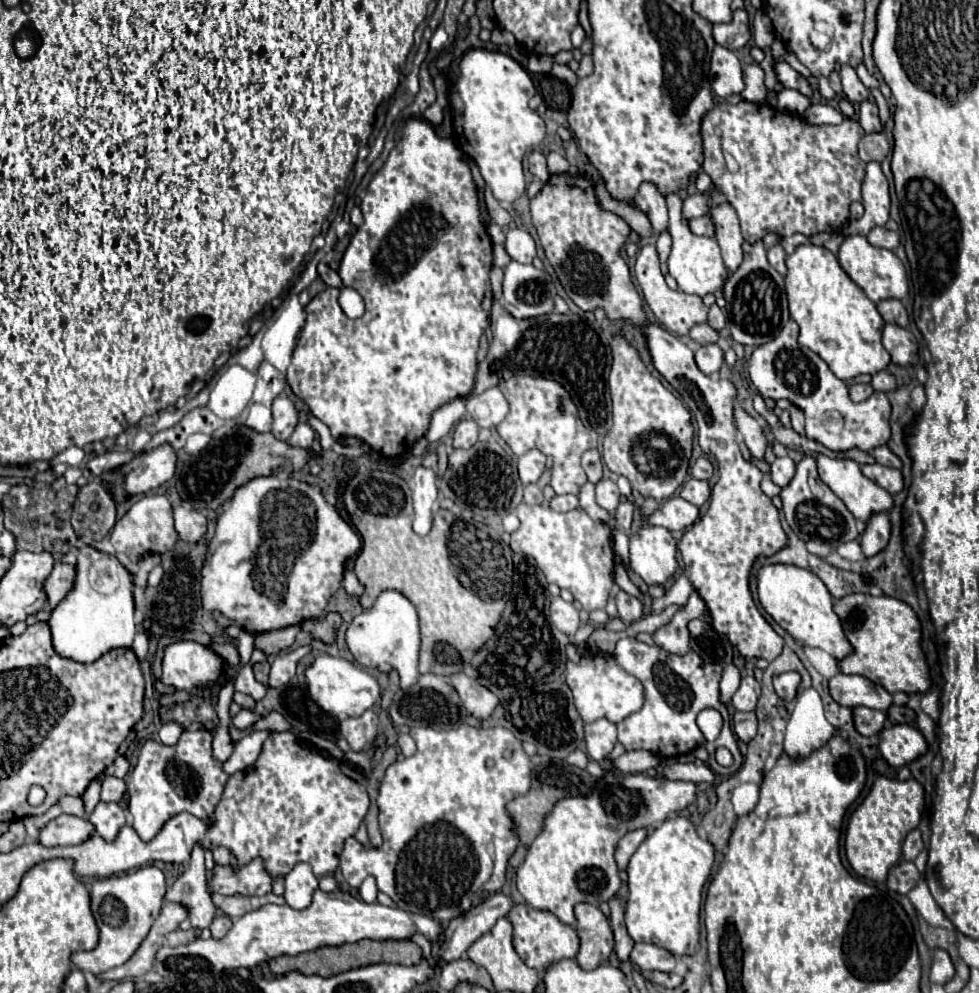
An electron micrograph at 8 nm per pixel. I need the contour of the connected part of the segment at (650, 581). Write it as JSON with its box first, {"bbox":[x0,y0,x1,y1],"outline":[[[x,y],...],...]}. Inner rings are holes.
{"bbox":[629,519,677,585],"outline":[[[635,519],[629,531],[629,563],[631,569],[647,583],[647,585],[663,585],[677,571],[677,543],[665,527],[653,527],[645,523],[645,519]]]}

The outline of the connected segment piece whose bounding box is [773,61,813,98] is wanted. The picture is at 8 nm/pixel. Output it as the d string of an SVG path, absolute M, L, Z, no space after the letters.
M779 61L779 63L773 65L773 71L775 71L777 81L779 81L783 87L787 87L787 89L797 89L797 91L801 91L805 97L812 98L813 91L811 91L811 87L809 87L807 79L805 79L803 75L795 73L795 69L793 69L789 63Z

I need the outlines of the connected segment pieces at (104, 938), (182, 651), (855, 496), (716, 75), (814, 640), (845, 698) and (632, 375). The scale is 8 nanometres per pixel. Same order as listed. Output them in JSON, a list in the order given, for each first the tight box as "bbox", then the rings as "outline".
[{"bbox":[71,865,165,975],"outline":[[[147,865],[125,875],[97,879],[91,885],[91,911],[99,927],[99,945],[91,951],[75,951],[71,955],[73,965],[81,971],[91,971],[95,975],[123,965],[137,951],[137,947],[149,933],[155,917],[159,915],[165,889],[165,875],[155,865]]]},{"bbox":[161,641,223,691],"outline":[[[177,641],[165,647],[165,655],[163,655],[163,675],[161,681],[165,685],[171,685],[175,689],[185,689],[189,691],[191,687],[203,687],[203,685],[211,685],[217,681],[217,677],[223,671],[223,659],[219,655],[215,655],[209,647],[195,643],[195,641]]]},{"bbox":[815,453,893,521],"outline":[[[823,453],[815,455],[817,461],[817,471],[819,471],[819,479],[847,505],[847,509],[861,521],[867,521],[871,517],[871,513],[879,513],[879,511],[889,511],[893,505],[893,497],[889,491],[885,491],[883,487],[879,487],[877,483],[873,483],[871,479],[867,479],[861,469],[859,463],[855,463],[853,459],[835,459],[835,457],[827,457]]]},{"bbox":[709,45,743,97],"outline":[[[715,45],[709,69],[709,83],[715,95],[729,97],[743,91],[743,71],[737,55],[721,45]]]},{"bbox":[757,563,851,661],"outline":[[[785,563],[763,565],[757,571],[757,595],[761,607],[791,637],[803,639],[811,647],[819,647],[839,661],[851,653],[851,645],[843,633],[841,621],[833,611],[833,597],[829,595],[825,583],[821,583],[821,579],[817,579],[817,575],[813,575],[811,571]]]},{"bbox":[829,673,893,711],"outline":[[[837,673],[829,679],[831,697],[843,707],[871,707],[879,711],[887,711],[893,703],[891,693],[881,685],[865,679],[863,675],[845,675]]]},{"bbox":[603,337,693,501],"outline":[[[617,337],[617,339],[613,341],[613,365],[611,365],[611,375],[609,375],[609,389],[611,389],[611,397],[613,397],[613,421],[615,421],[615,423],[613,423],[611,431],[603,437],[603,463],[605,463],[613,473],[617,473],[617,475],[625,475],[625,477],[631,481],[633,491],[641,493],[643,497],[653,497],[653,499],[657,499],[657,501],[665,501],[665,499],[669,499],[669,497],[681,487],[681,483],[685,481],[687,467],[689,467],[689,459],[691,459],[693,425],[691,425],[691,415],[689,415],[687,407],[685,407],[685,405],[683,405],[671,391],[667,391],[667,389],[661,385],[659,379],[655,379],[655,377],[647,371],[647,367],[645,367],[643,361],[639,359],[637,349],[631,347],[631,343],[625,341],[625,339],[621,339],[621,337]]]}]

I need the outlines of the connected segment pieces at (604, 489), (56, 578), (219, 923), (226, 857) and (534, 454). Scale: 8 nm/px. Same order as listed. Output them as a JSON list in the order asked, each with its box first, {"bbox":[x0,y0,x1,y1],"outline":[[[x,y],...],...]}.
[{"bbox":[595,479,619,513],"outline":[[[601,479],[597,485],[595,485],[595,493],[597,493],[597,503],[607,509],[609,513],[613,513],[619,505],[619,489],[617,489],[617,483],[611,481],[611,479]]]},{"bbox":[45,563,75,607],"outline":[[[55,563],[51,575],[45,579],[45,595],[51,607],[57,607],[57,603],[73,587],[73,581],[75,581],[75,567],[65,563]]]},{"bbox":[211,915,233,939],"outline":[[[217,915],[215,919],[213,919],[213,923],[211,923],[211,933],[213,933],[213,937],[215,939],[221,939],[229,929],[231,929],[231,925],[233,925],[233,921],[227,917],[227,915]]]},{"bbox":[213,847,235,866],"outline":[[[217,847],[213,850],[214,861],[220,866],[233,865],[235,863],[235,857],[225,847]]]},{"bbox":[519,449,545,485],"outline":[[[533,449],[519,457],[519,477],[521,477],[523,485],[537,483],[537,479],[541,477],[543,471],[545,471],[545,455],[541,451]]]}]

